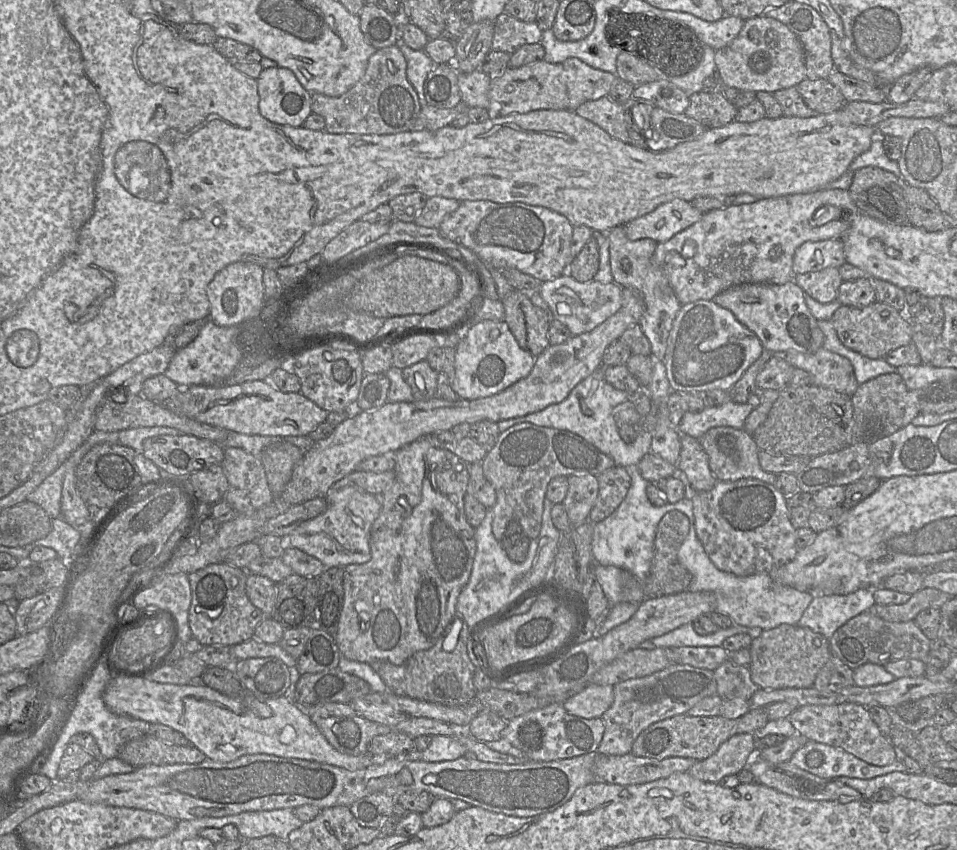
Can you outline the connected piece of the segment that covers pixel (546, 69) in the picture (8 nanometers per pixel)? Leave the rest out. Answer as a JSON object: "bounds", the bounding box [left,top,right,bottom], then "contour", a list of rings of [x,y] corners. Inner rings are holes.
{"bounds":[487,60,569,118],"contour":[[[540,60],[518,68],[508,67],[502,73],[492,76],[489,100],[487,110],[491,118],[541,109],[568,110],[569,98],[562,63]]]}

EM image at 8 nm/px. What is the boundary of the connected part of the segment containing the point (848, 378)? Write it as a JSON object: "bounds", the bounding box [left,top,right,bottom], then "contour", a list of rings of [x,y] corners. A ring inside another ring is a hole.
{"bounds":[771,347,859,397],"contour":[[[824,347],[811,354],[795,350],[771,353],[773,356],[785,360],[793,367],[807,371],[811,375],[812,384],[814,385],[832,388],[850,397],[859,386],[849,359]]]}

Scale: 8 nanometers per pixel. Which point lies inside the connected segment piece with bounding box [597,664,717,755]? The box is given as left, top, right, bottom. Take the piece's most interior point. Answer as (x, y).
(638, 703)

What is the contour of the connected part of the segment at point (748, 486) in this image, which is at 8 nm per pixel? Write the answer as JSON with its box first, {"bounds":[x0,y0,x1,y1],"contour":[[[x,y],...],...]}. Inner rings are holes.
{"bounds":[691,478,799,577],"contour":[[[742,478],[742,479],[739,479],[739,480],[736,480],[736,481],[717,481],[716,484],[714,485],[714,487],[711,488],[710,490],[698,492],[695,495],[693,495],[693,490],[692,490],[691,503],[692,503],[693,514],[694,514],[694,519],[695,519],[695,529],[696,529],[697,537],[700,540],[700,542],[702,543],[702,545],[703,545],[703,547],[705,549],[705,552],[707,553],[709,558],[718,567],[718,569],[720,569],[720,570],[722,570],[724,572],[732,573],[732,574],[734,574],[736,576],[742,576],[742,577],[750,576],[750,575],[754,575],[754,574],[760,574],[760,573],[769,573],[770,574],[770,573],[773,573],[778,568],[780,568],[781,566],[788,563],[789,561],[791,561],[792,559],[794,559],[795,556],[797,555],[798,551],[799,551],[799,548],[796,545],[797,529],[791,523],[791,520],[790,520],[790,508],[788,507],[788,505],[786,503],[785,495],[782,494],[773,484],[770,484],[768,482],[764,482],[764,481],[756,479],[756,478]]]}

